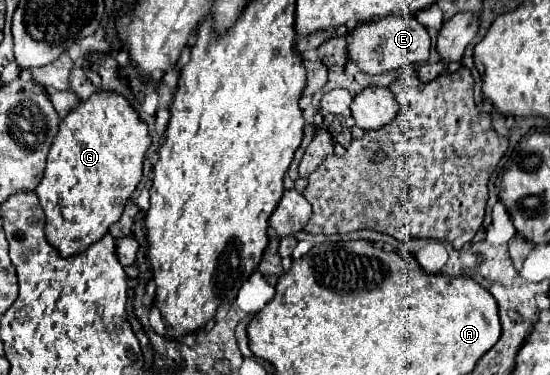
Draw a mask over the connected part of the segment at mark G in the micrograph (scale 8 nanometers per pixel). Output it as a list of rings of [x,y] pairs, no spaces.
[[[97,91],[87,101],[77,103],[75,109],[59,123],[59,133],[47,155],[47,169],[37,185],[35,193],[45,211],[45,231],[53,247],[63,255],[75,255],[85,251],[91,243],[99,241],[109,225],[119,221],[123,215],[125,203],[141,181],[141,169],[145,153],[151,145],[151,135],[147,123],[139,119],[139,113],[133,105],[115,91]]]

